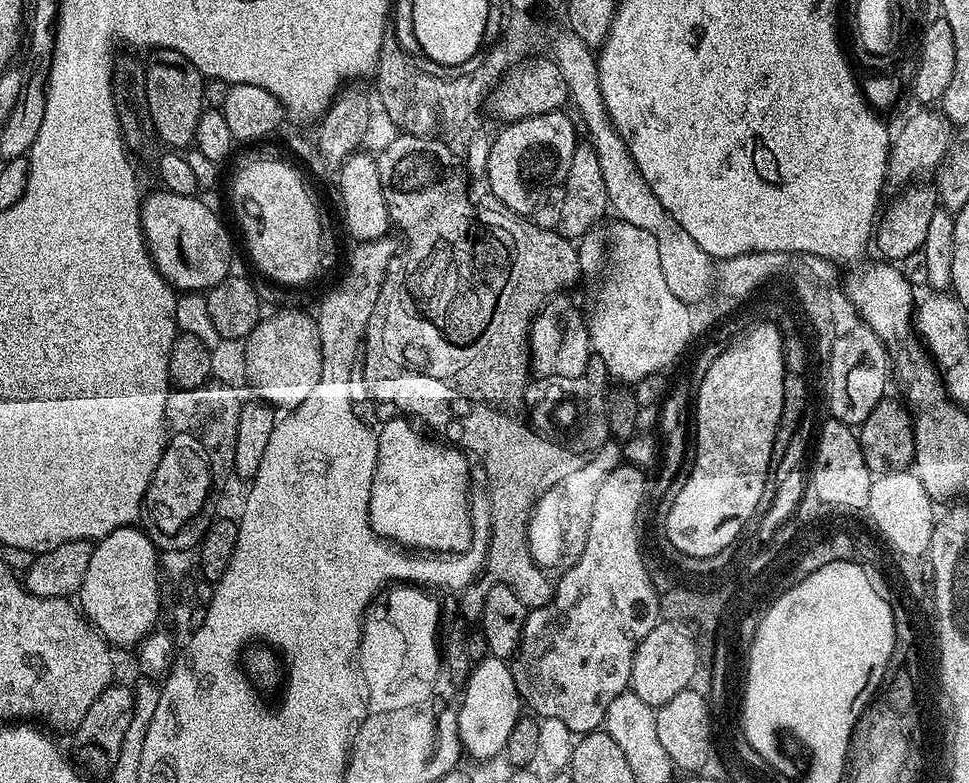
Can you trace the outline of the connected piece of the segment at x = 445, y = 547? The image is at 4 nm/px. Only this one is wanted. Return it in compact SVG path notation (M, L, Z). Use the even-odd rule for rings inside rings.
M388 418L377 436L378 458L371 484L371 526L385 540L424 554L453 554L470 532L454 528L454 490L448 482L448 466L442 466L442 452L406 428L404 422Z

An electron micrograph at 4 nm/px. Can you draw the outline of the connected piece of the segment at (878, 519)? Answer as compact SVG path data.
M915 471L891 472L885 476L876 476L870 486L870 502L866 515L872 519L879 537L885 535L900 547L900 551L908 552L913 558L927 553L932 546L934 526L938 519L934 502L930 494L926 494L926 486L916 476Z

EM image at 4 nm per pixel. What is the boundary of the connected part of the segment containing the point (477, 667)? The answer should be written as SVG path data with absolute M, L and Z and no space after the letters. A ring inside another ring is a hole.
M487 655L486 659L473 665L462 691L464 696L458 706L458 728L463 749L480 760L492 758L507 747L510 731L522 715L520 692L509 663Z

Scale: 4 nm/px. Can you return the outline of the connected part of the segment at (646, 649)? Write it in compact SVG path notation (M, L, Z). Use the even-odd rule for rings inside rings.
M661 622L646 634L646 638L642 638L630 670L630 690L638 694L646 706L661 708L674 698L674 694L682 694L682 690L690 687L694 670L702 663L702 656L696 653L695 642L684 631L683 627L673 623Z

